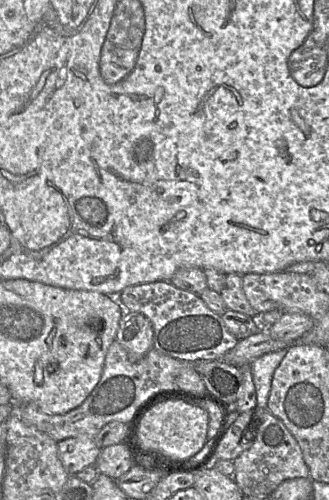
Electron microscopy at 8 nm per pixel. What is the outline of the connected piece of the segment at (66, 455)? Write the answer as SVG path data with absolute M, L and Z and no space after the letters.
M79 436L61 440L57 443L58 454L64 469L70 474L89 465L95 465L101 449L92 436Z

